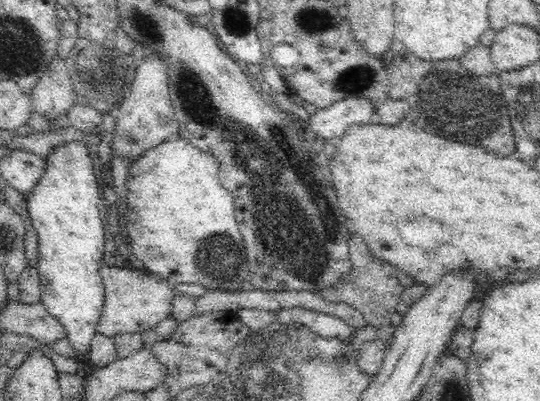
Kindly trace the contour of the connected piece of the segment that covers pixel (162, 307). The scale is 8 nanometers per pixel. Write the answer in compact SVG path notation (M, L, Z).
M107 263L101 264L99 274L104 286L104 307L96 326L97 333L110 337L123 333L140 334L148 328L155 329L161 320L171 317L171 301L179 293L165 279L127 265L117 267Z

